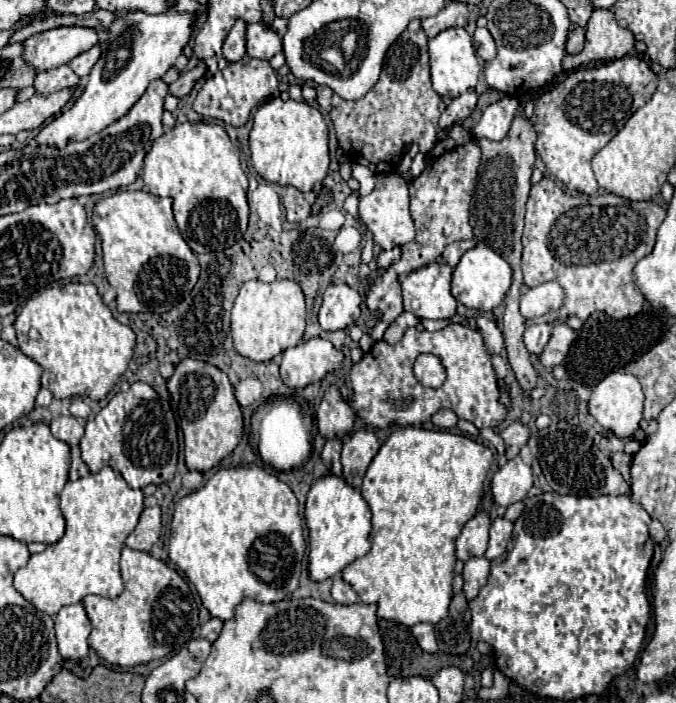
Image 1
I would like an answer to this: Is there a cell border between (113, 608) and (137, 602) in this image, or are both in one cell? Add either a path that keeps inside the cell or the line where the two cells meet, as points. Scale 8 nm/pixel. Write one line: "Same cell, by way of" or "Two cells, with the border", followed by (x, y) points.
Same cell, by way of (128, 609)

